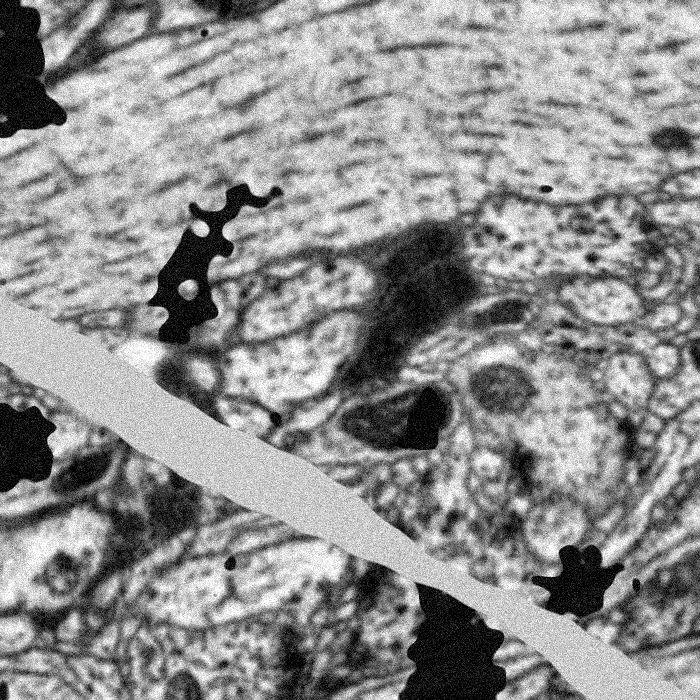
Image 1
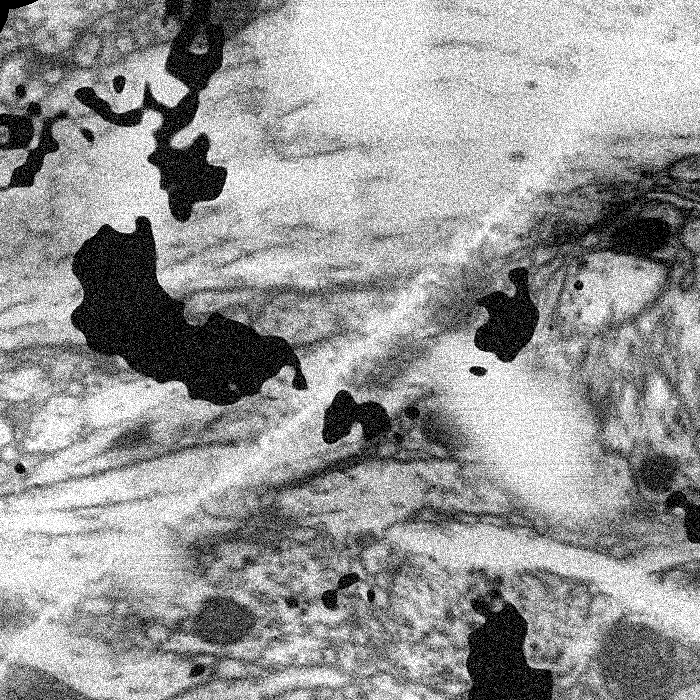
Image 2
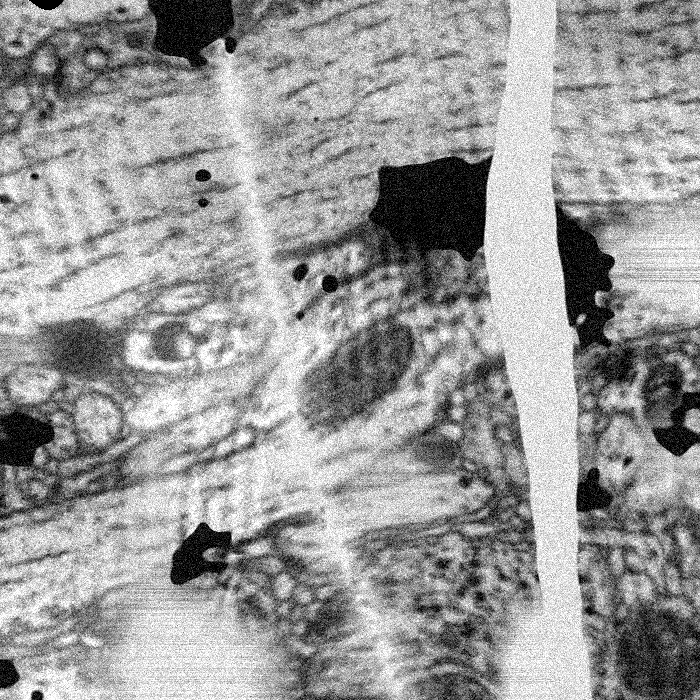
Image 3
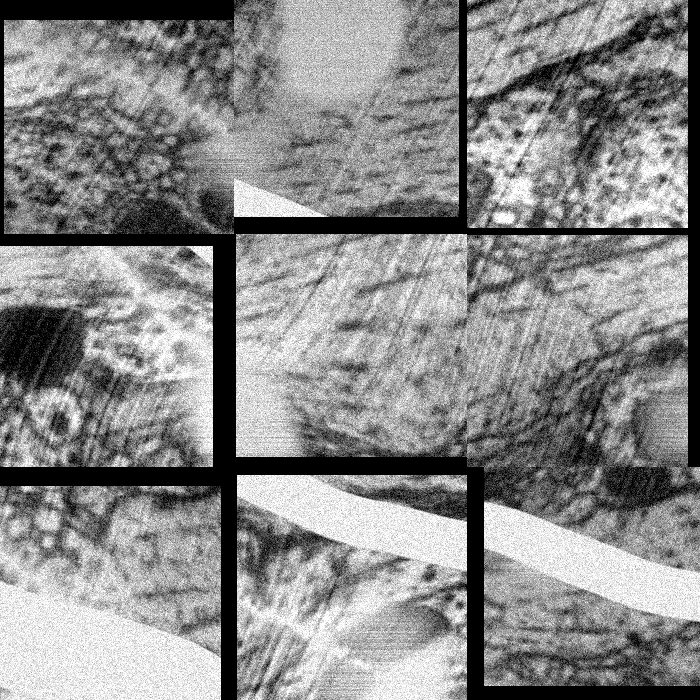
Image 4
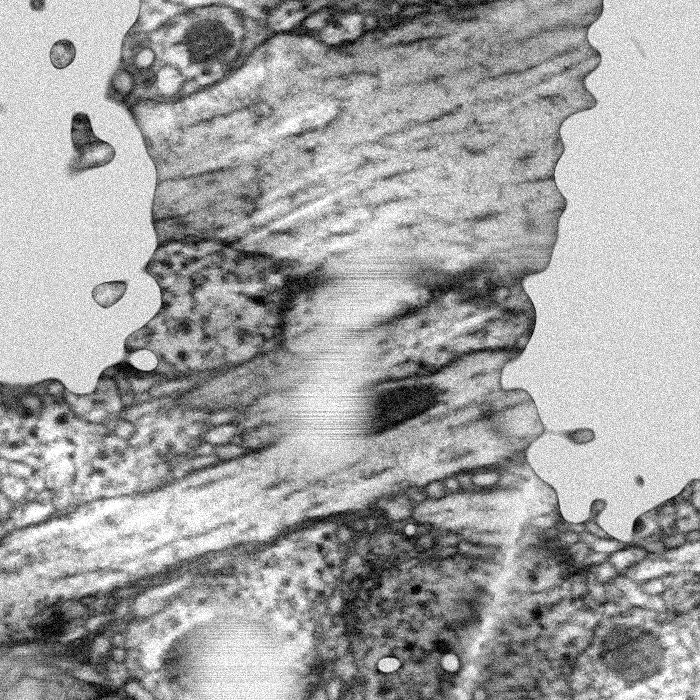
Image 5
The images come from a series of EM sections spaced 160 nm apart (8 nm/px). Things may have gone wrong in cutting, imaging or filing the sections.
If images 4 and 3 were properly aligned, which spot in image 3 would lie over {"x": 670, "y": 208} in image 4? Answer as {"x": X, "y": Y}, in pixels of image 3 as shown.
{"x": 451, "y": 637}

